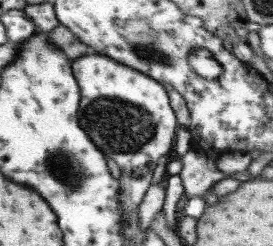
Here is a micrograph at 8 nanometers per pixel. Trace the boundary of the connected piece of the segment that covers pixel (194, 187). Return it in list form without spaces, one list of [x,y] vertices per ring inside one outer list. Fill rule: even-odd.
[[[190,149],[184,155],[177,157],[181,163],[179,178],[183,187],[183,197],[188,199],[200,196],[206,205],[213,205],[217,197],[213,192],[208,192],[210,187],[227,177],[238,179],[238,181],[248,181],[252,176],[248,176],[246,170],[240,173],[228,173],[218,171],[213,156],[202,153],[197,149]]]

